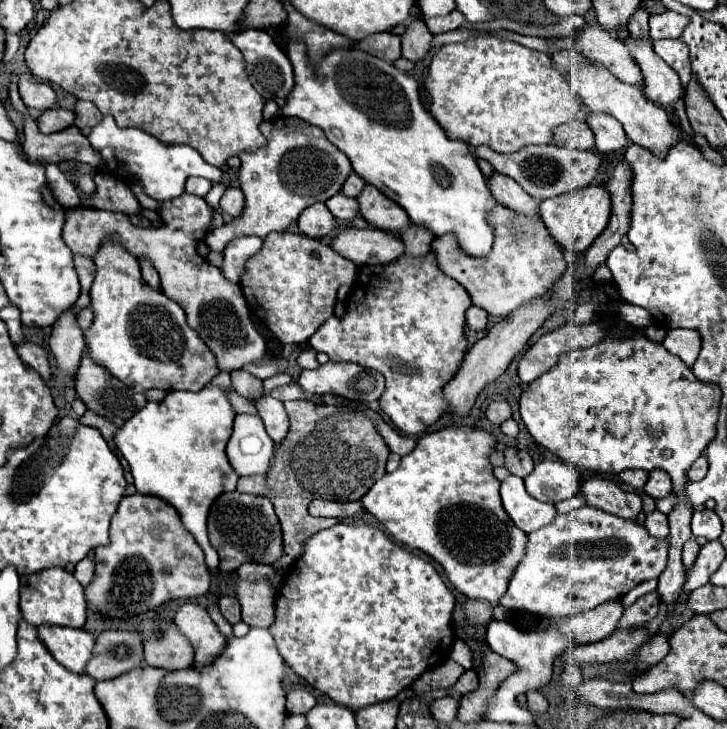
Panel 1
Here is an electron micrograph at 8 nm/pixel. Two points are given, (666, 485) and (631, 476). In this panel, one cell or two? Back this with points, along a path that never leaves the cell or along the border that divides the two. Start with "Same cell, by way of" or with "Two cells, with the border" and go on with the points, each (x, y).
Two cells, with the border (643, 489), (644, 485), (647, 483), (649, 472)

